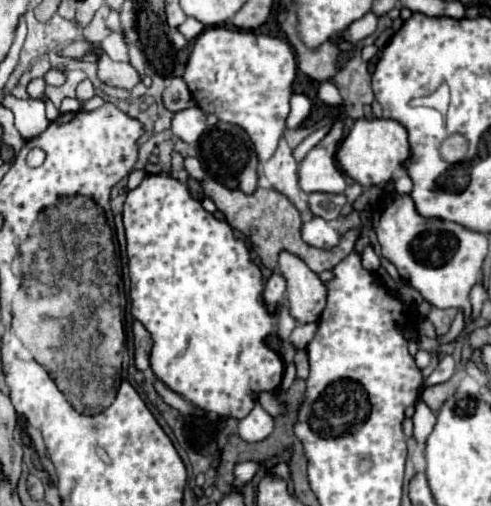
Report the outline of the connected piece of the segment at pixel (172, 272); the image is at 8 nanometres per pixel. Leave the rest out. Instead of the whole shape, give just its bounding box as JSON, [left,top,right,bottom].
[124,175,284,419]

